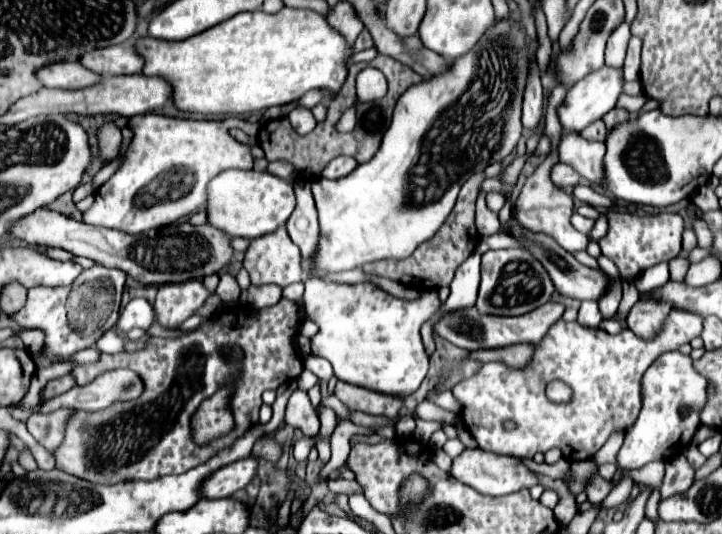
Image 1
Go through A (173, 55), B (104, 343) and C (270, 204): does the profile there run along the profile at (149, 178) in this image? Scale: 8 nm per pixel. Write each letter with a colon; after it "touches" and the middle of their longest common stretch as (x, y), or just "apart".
A: touches (227, 116)
B: apart
C: touches (208, 183)

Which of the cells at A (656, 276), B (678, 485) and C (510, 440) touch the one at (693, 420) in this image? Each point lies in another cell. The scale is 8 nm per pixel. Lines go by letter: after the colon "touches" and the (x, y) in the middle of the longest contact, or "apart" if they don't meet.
A: apart
B: touches (673, 455)
C: touches (633, 424)

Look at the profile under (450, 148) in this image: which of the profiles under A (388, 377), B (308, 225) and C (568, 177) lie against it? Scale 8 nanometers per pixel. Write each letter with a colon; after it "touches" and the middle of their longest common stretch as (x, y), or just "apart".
A: touches (316, 275)
B: touches (318, 223)
C: apart

